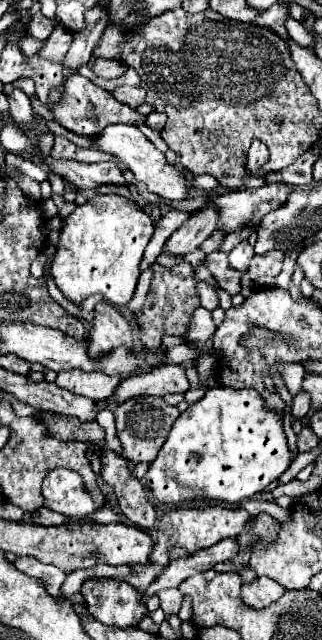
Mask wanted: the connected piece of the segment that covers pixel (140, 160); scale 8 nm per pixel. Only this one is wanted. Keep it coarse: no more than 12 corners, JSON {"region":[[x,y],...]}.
{"region":[[108,125],[96,145],[148,191],[182,201],[192,177],[140,129]]}

